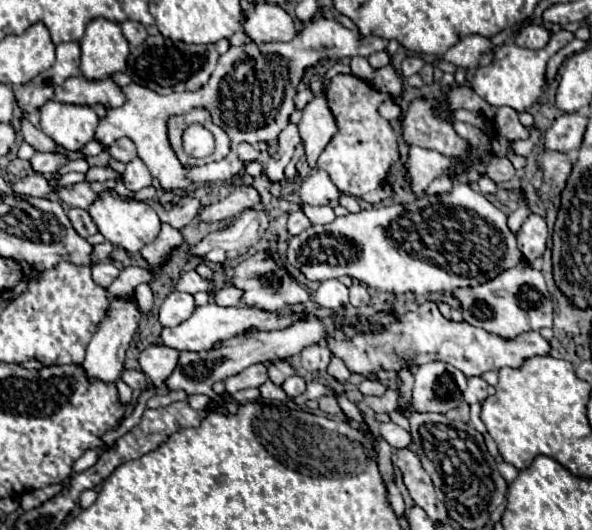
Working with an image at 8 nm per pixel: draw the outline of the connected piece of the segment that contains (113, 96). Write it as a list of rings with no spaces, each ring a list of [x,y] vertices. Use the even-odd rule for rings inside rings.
[[[74,77],[68,79],[62,87],[58,87],[56,101],[70,105],[88,105],[88,107],[102,103],[106,109],[116,109],[126,103],[126,95],[122,87],[118,87],[112,79],[86,83],[86,79],[82,77]]]

